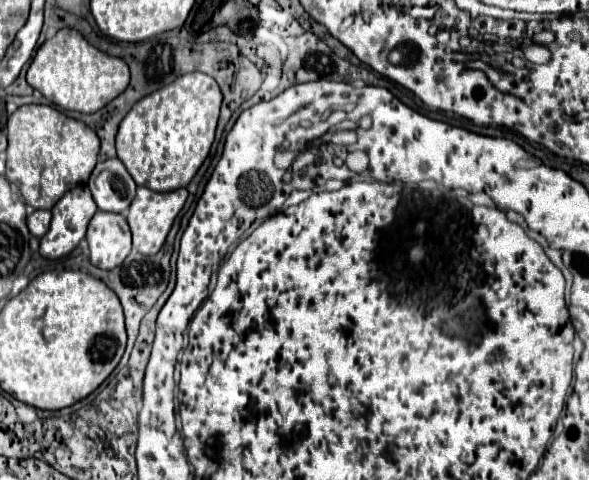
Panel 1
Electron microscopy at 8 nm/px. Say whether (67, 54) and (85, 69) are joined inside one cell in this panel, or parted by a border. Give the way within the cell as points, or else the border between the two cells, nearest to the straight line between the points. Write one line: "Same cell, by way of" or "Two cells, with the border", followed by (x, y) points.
Same cell, by way of (84, 79), (86, 70)

